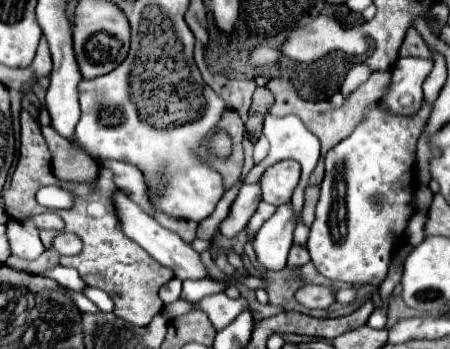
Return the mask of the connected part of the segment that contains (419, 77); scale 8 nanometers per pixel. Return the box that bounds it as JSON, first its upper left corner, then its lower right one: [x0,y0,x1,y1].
[381,57,433,115]

